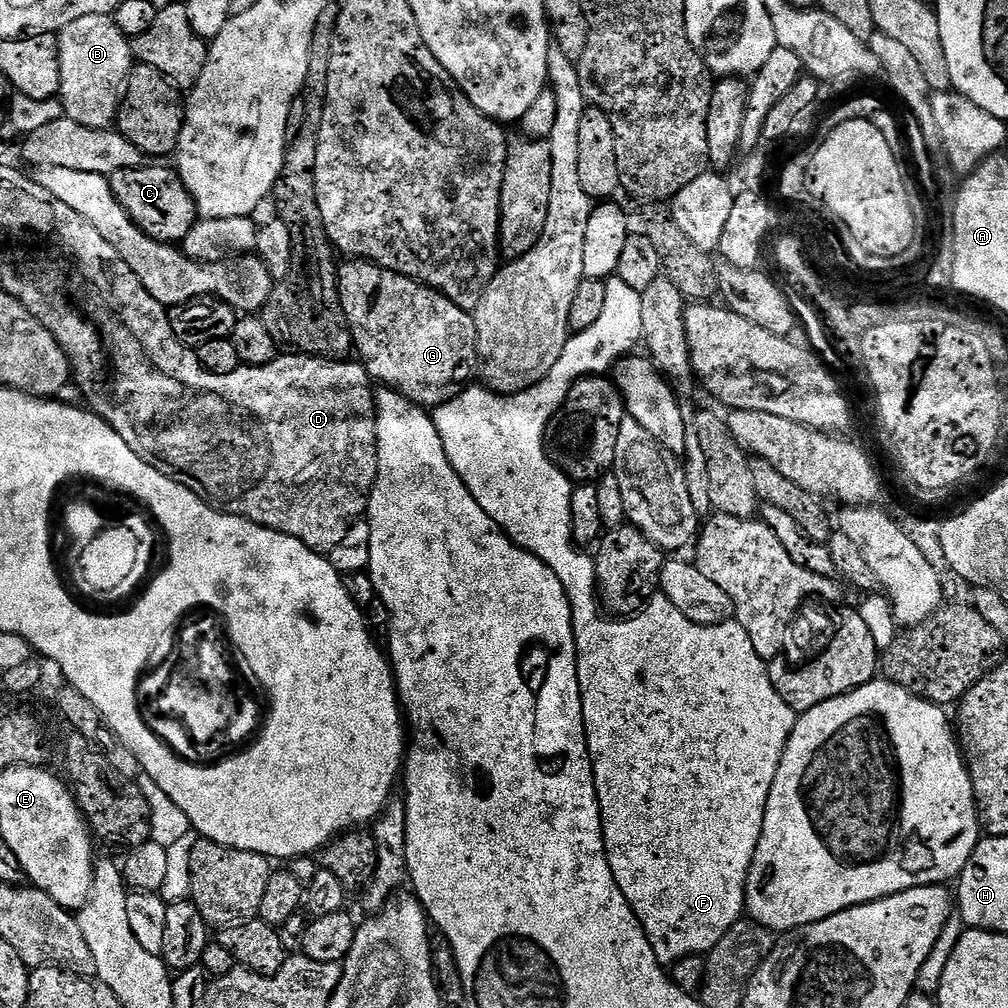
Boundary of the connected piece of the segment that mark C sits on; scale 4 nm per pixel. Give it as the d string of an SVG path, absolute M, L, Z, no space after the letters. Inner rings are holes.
M171 167L168 168L131 168L118 170L108 177L108 184L118 203L126 210L126 214L150 238L163 244L175 245L190 234L190 230L198 223L198 213L194 198L180 181L180 175Z

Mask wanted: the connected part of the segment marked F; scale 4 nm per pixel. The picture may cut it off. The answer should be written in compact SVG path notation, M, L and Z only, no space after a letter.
M617 278L609 279L606 283L606 304L598 322L589 329L569 335L566 346L558 362L554 362L550 374L542 378L534 386L530 386L521 392L501 394L492 391L487 386L469 386L457 394L453 400L440 405L431 413L434 426L438 430L438 438L442 438L442 446L446 450L446 458L450 458L450 466L462 478L466 490L486 510L486 514L495 524L504 531L519 548L525 548L530 554L537 556L542 563L554 574L558 574L558 582L562 582L562 590L566 590L566 598L572 607L572 629L576 639L576 669L578 670L578 682L580 683L580 697L582 698L582 714L586 726L586 738L588 749L592 755L592 769L594 770L594 782L596 783L596 797L600 807L602 818L602 830L604 831L604 845L610 862L610 870L614 874L614 882L618 882L618 890L626 894L626 902L634 910L650 946L654 950L656 959L665 966L671 966L677 960L707 954L711 948L722 942L722 934L730 930L745 915L744 888L748 885L748 871L754 858L754 850L758 846L758 838L762 834L762 822L766 814L766 802L770 798L770 786L774 786L774 774L778 774L778 766L782 762L782 754L788 745L790 734L794 730L798 719L797 713L792 711L786 702L774 690L774 686L768 677L766 661L754 650L754 642L750 642L750 634L742 630L742 626L735 622L727 624L695 624L674 606L663 594L653 595L652 599L640 609L639 612L629 615L627 618L609 618L602 614L598 607L596 595L596 561L587 551L581 550L576 541L572 539L572 515L570 514L570 498L572 497L573 481L560 471L552 462L546 447L548 425L552 423L552 417L566 402L570 390L580 380L595 377L613 367L616 361L623 360L633 351L635 344L639 345L644 339L642 334L642 298L639 292L635 292L625 282Z

